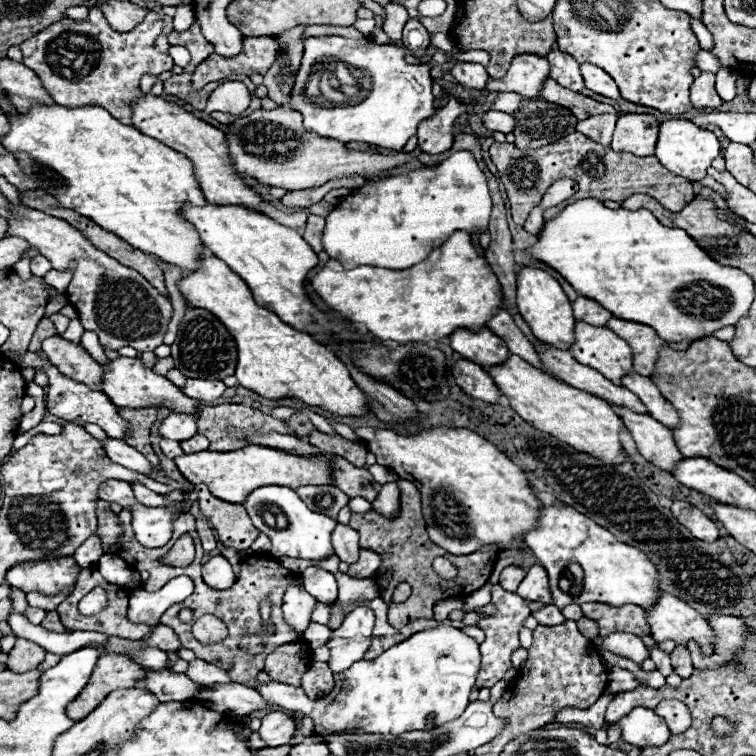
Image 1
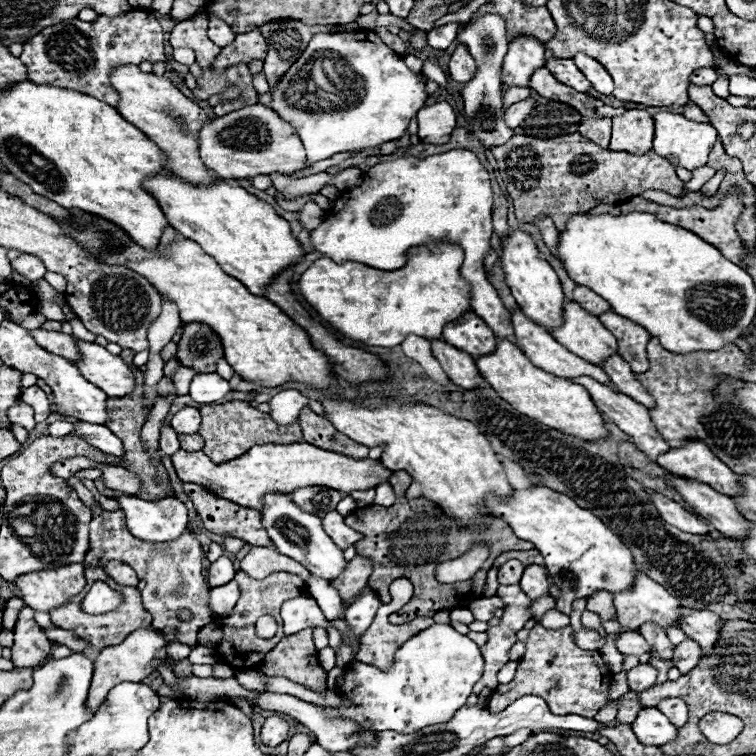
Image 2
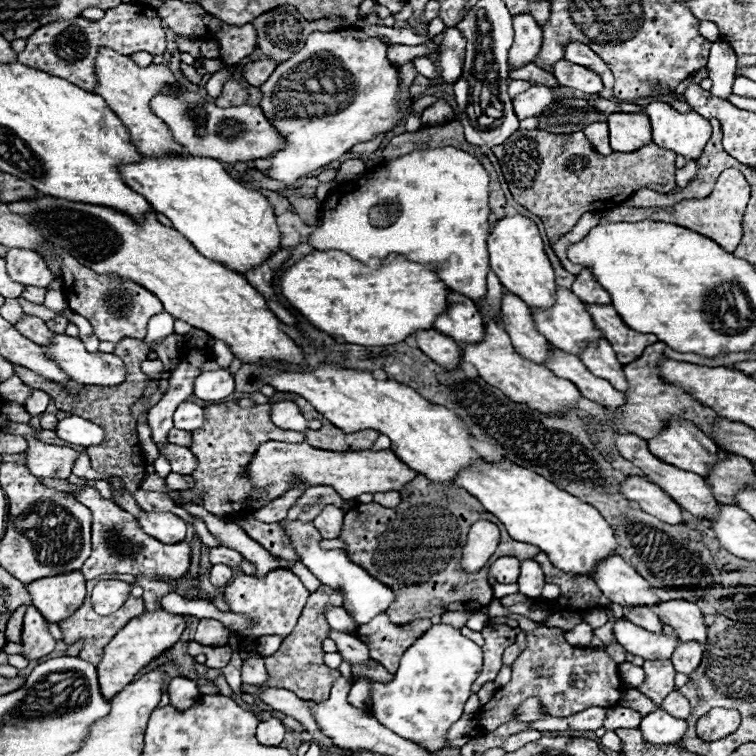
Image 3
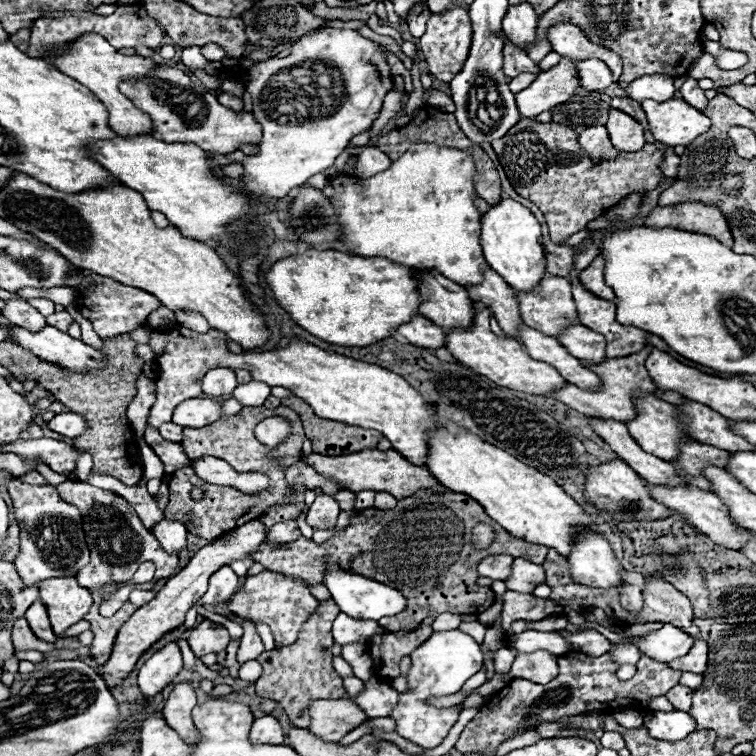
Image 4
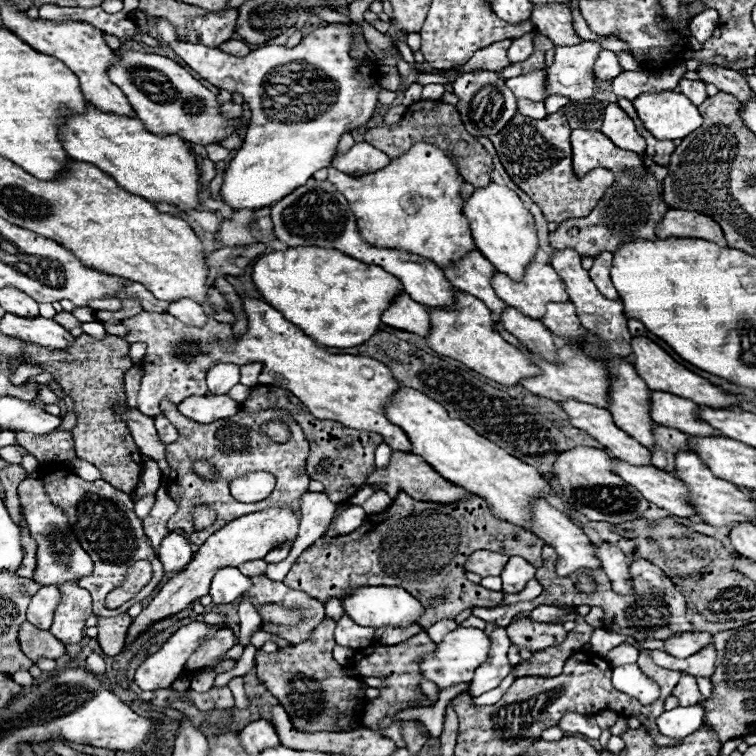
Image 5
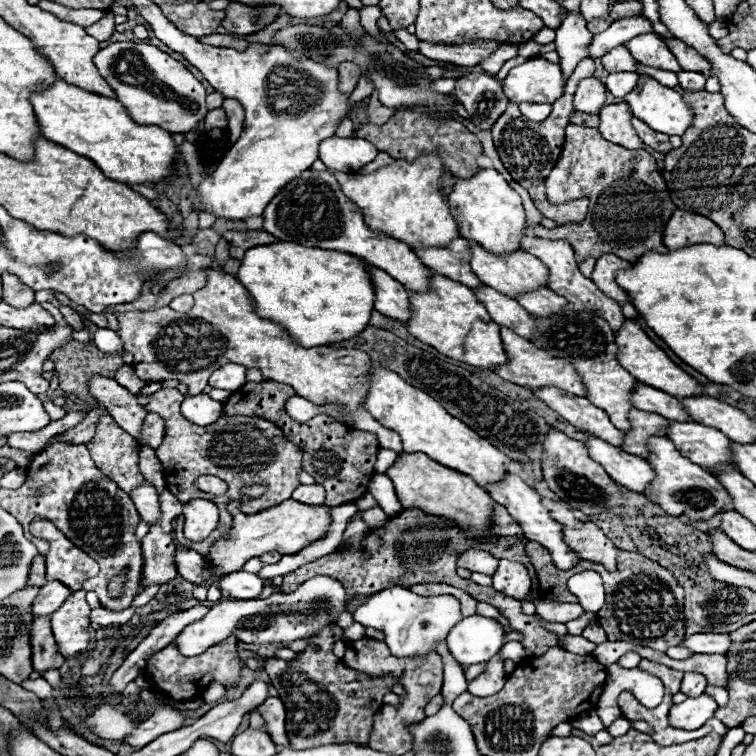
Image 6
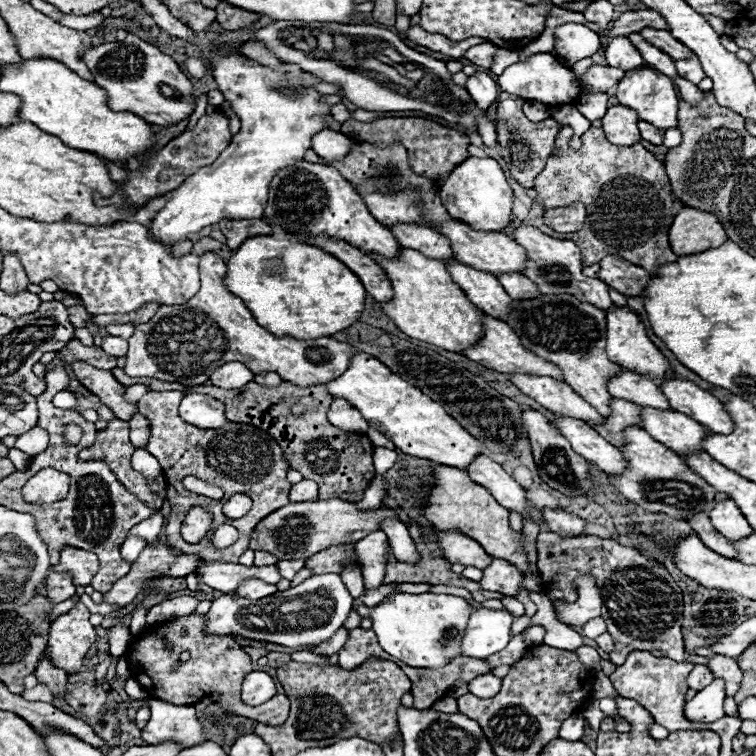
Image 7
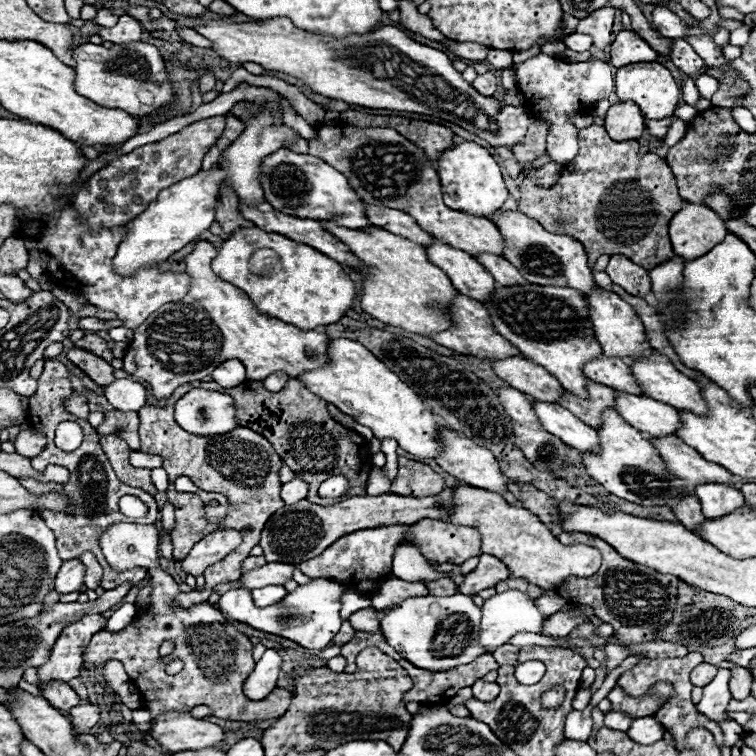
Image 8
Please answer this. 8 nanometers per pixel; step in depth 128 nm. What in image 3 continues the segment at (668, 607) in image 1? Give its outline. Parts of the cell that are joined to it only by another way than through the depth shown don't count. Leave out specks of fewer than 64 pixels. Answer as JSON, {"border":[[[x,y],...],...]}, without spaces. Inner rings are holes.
{"border":[[[618,554],[602,558],[594,566],[590,576],[602,590],[602,594],[620,606],[630,604],[654,606],[660,600],[654,592],[650,592],[650,584]]]}

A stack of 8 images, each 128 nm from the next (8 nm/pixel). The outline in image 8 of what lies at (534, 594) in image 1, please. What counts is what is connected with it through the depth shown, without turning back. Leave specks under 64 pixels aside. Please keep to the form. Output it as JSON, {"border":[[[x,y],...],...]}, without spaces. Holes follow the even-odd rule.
{"border":[[[482,554],[478,568],[472,570],[472,572],[468,572],[464,576],[464,582],[458,584],[458,592],[468,594],[468,596],[474,596],[480,590],[492,588],[500,580],[506,580],[506,578],[510,578],[508,568],[498,558],[494,558],[490,554]]]}

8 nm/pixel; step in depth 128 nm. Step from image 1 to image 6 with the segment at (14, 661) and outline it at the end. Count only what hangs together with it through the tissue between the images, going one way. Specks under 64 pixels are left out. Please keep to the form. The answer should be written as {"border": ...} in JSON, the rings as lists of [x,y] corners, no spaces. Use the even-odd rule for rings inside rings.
{"border":[[[50,580],[40,588],[40,594],[34,600],[34,616],[50,616],[52,612],[56,612],[64,602],[66,596],[70,596],[72,590],[68,586],[64,586],[58,580]]]}

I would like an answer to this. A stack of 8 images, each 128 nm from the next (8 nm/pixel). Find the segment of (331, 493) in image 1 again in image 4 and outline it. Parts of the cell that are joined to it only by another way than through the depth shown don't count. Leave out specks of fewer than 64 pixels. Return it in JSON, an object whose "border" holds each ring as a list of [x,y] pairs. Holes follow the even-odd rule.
{"border":[[[340,490],[334,500],[338,500],[340,504],[340,510],[352,510],[354,508],[354,500],[356,500],[356,494],[350,492],[350,490]],[[286,520],[280,524],[274,524],[268,530],[268,542],[272,546],[288,546],[300,538],[300,530],[296,526],[296,520]]]}

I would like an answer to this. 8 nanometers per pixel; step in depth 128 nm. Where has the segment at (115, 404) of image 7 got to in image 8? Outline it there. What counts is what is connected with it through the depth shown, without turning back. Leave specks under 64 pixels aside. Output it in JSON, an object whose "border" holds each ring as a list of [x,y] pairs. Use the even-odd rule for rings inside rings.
{"border":[[[70,348],[68,350],[68,360],[74,362],[82,372],[86,372],[98,386],[106,386],[110,382],[114,382],[114,376],[112,376],[112,366],[102,360],[100,356],[88,352],[88,350],[82,350],[82,348]]]}

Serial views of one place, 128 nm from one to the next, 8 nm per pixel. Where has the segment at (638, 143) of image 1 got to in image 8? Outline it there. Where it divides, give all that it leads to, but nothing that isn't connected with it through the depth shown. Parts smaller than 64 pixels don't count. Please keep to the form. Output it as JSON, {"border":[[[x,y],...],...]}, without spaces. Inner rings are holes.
{"border":[[[620,102],[610,106],[606,114],[606,130],[612,140],[638,140],[644,132],[644,116],[638,112],[636,104],[630,102]]]}

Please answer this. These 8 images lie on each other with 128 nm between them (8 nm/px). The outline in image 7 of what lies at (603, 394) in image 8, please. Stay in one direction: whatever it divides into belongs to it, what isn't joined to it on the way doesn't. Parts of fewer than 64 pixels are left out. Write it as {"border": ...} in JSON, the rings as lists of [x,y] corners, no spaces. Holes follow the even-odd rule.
{"border":[[[612,398],[610,400],[610,416],[606,416],[604,424],[594,426],[594,430],[604,436],[610,444],[622,446],[622,430],[626,426],[638,426],[638,406],[632,402],[626,402],[622,398]]]}

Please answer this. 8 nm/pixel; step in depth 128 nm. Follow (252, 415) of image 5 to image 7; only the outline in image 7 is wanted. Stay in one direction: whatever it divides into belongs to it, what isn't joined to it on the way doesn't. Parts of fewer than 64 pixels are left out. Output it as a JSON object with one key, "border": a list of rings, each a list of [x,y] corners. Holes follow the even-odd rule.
{"border":[[[146,392],[142,396],[142,400],[138,402],[138,412],[150,420],[150,440],[146,444],[146,450],[160,460],[162,472],[164,472],[166,484],[168,484],[166,500],[170,502],[170,508],[172,508],[168,524],[166,524],[168,546],[172,550],[176,550],[178,554],[198,552],[202,556],[202,560],[206,560],[206,562],[238,564],[238,558],[248,550],[250,534],[256,528],[256,524],[262,518],[266,518],[270,512],[288,504],[286,492],[290,492],[290,482],[286,480],[286,472],[288,472],[290,464],[284,458],[282,448],[278,448],[278,442],[272,436],[266,436],[266,432],[262,432],[260,428],[254,428],[250,424],[228,422],[226,428],[206,432],[206,430],[192,428],[190,424],[178,420],[178,404],[180,404],[182,396],[184,396],[182,392]],[[184,476],[196,476],[204,482],[218,484],[224,490],[224,498],[214,502],[206,496],[182,488]],[[238,492],[248,494],[254,500],[254,504],[246,516],[232,520],[222,514],[222,506],[230,496],[234,496]],[[194,506],[204,506],[204,508],[212,506],[212,516],[214,516],[212,528],[216,528],[218,524],[232,524],[238,528],[240,538],[230,548],[224,548],[222,552],[214,552],[214,548],[210,548],[212,532],[208,532],[208,540],[204,542],[204,546],[202,546],[202,540],[196,544],[186,542],[180,536],[180,526],[182,526],[184,516]]]}

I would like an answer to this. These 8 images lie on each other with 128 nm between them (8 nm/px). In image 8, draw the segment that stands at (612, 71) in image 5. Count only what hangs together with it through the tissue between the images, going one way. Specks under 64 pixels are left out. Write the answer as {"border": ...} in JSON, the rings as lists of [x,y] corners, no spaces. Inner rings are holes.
{"border":[[[620,30],[610,46],[610,56],[612,64],[620,68],[622,64],[654,62],[658,58],[658,52],[652,50],[646,40],[642,40],[634,30]]]}

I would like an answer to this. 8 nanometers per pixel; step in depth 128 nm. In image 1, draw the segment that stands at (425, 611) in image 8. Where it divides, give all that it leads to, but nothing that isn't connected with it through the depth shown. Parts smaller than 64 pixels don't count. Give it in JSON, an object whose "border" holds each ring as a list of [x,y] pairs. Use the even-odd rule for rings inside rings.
{"border":[[[262,486],[256,488],[248,498],[246,498],[246,510],[250,512],[250,518],[254,522],[254,526],[264,532],[266,536],[270,536],[272,540],[272,556],[280,558],[280,556],[290,556],[290,558],[304,558],[310,560],[312,566],[316,566],[320,560],[326,560],[328,556],[332,556],[332,546],[330,546],[330,532],[334,530],[336,520],[332,520],[330,516],[322,516],[318,512],[312,512],[306,504],[302,504],[302,500],[298,498],[298,494],[288,488],[288,486]],[[276,506],[278,514],[276,524],[268,526],[264,522],[264,510]],[[358,606],[340,624],[340,628],[332,630],[332,638],[328,640],[330,648],[330,668],[332,672],[342,672],[350,668],[350,664],[362,660],[364,652],[370,646],[374,628],[374,610],[368,606]]]}

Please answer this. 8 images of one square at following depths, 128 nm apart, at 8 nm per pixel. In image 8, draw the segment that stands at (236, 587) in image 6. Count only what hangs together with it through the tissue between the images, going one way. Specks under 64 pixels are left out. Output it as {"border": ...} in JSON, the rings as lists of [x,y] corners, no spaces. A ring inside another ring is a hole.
{"border":[[[266,586],[266,588],[252,590],[252,598],[254,598],[254,604],[258,608],[266,608],[266,606],[278,604],[286,594],[288,594],[288,590],[284,586]]]}

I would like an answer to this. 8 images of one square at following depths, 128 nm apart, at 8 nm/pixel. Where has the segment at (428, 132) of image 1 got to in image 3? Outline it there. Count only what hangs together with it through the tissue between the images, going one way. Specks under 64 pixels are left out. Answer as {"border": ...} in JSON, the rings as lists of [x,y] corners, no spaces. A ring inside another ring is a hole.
{"border":[[[438,100],[422,112],[422,124],[442,124],[450,120],[454,120],[454,112],[444,100]]]}

